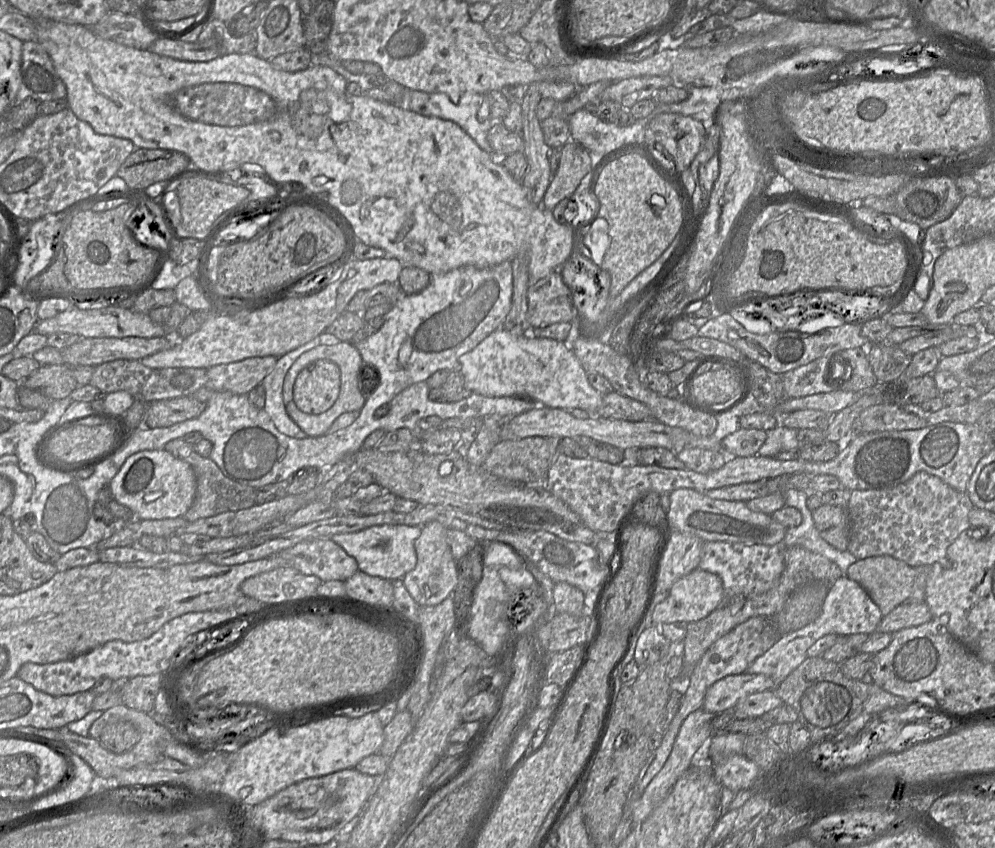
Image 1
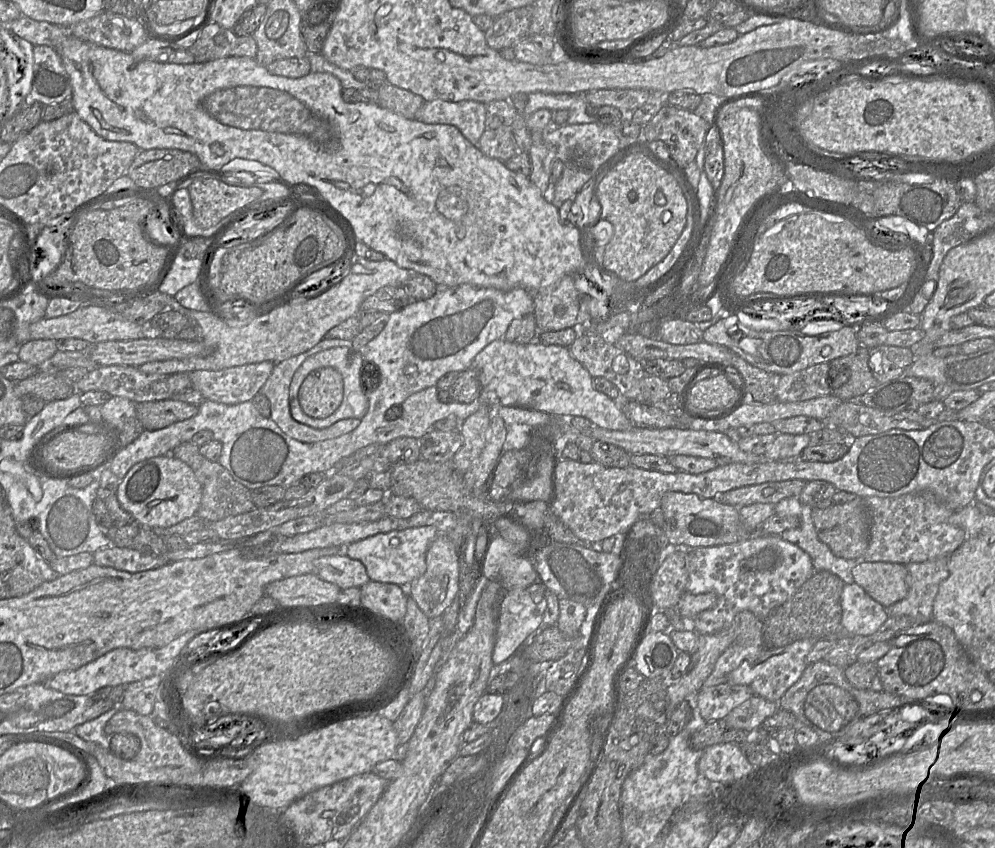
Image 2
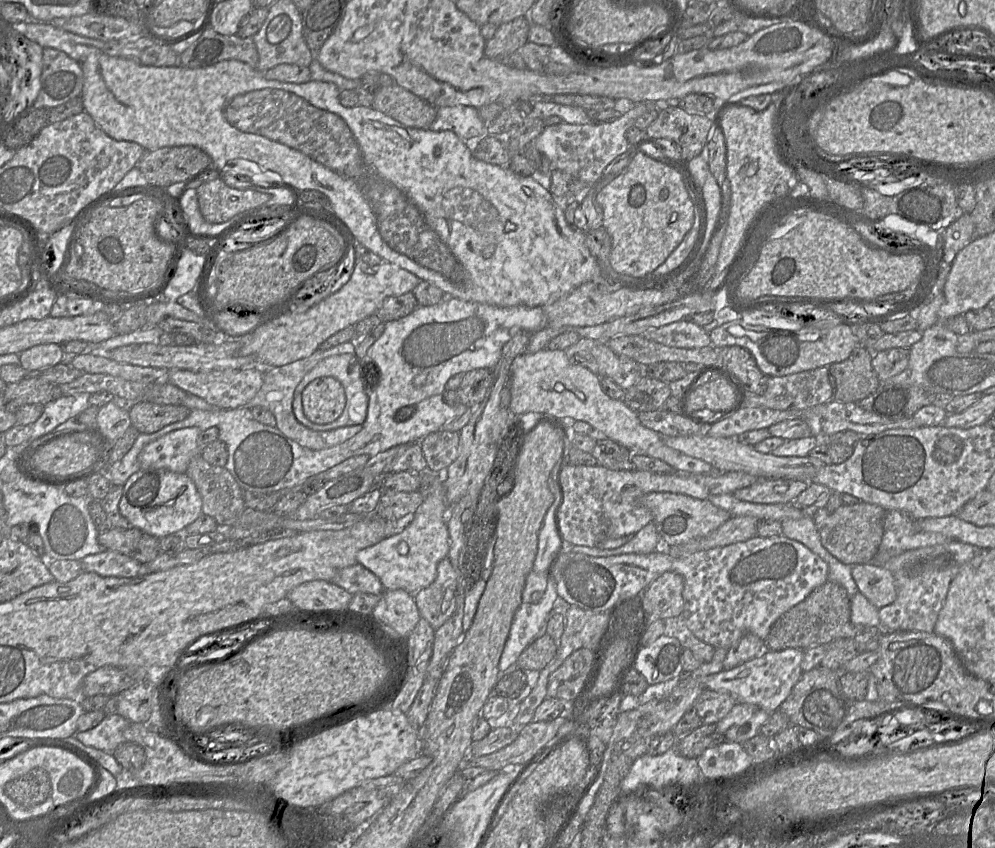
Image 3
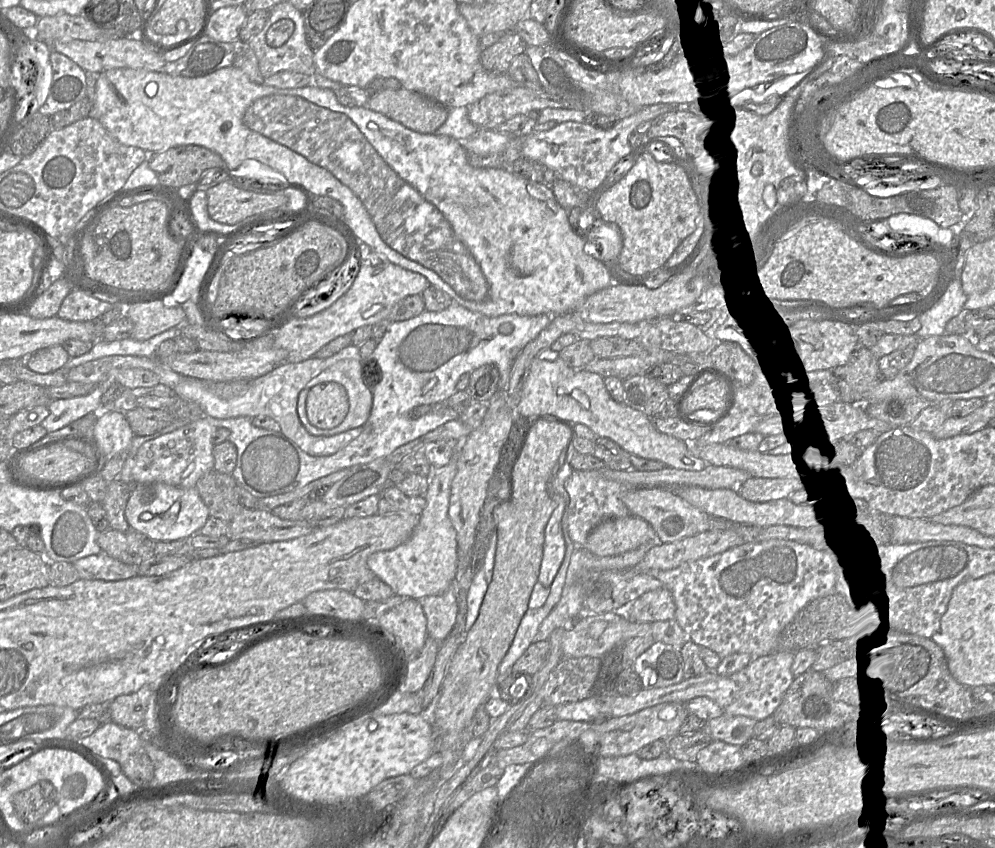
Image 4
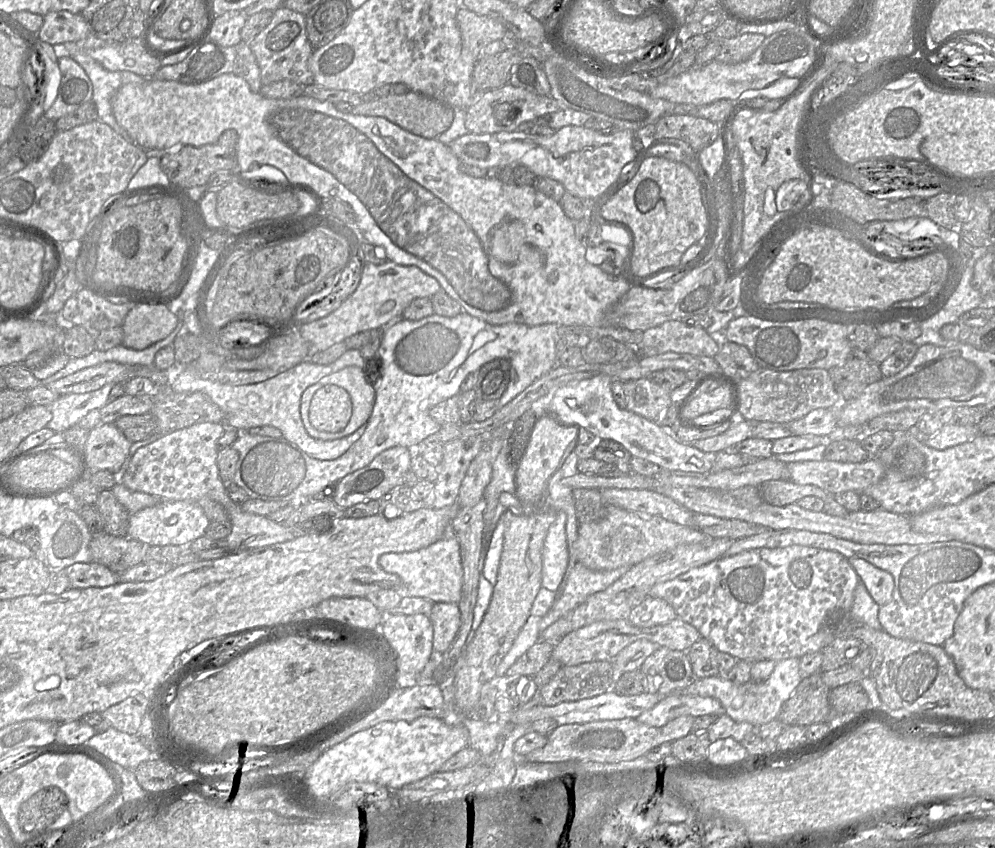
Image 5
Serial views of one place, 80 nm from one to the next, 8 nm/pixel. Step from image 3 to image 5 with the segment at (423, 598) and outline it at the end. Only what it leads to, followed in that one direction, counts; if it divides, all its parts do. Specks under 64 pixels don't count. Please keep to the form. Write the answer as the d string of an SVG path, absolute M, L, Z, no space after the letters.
M434 602L429 619L433 626L433 650L443 654L451 646L460 627L458 604Z

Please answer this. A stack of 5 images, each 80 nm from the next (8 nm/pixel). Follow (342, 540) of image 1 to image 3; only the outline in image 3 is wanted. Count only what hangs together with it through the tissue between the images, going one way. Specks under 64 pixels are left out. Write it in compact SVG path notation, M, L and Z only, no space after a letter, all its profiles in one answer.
M447 469L438 472L434 483L430 485L430 492L425 494L423 503L413 517L404 522L402 530L358 551L357 562L378 577L384 590L402 589L415 595L435 580L438 563L448 556L450 549L448 505L444 490L446 479Z

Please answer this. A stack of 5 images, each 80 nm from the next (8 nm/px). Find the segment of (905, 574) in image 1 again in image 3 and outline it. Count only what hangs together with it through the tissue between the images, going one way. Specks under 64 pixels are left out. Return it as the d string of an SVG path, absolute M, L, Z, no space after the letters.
M876 563L855 565L852 576L859 592L876 608L886 607L895 601L895 580L885 567Z

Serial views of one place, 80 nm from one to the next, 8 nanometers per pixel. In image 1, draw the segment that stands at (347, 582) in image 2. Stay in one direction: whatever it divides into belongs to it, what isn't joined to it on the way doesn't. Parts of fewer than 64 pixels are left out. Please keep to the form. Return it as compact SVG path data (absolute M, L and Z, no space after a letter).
M307 539L277 554L287 561L289 567L305 575L314 575L323 582L329 580L345 581L358 571L356 560L349 556L332 539Z

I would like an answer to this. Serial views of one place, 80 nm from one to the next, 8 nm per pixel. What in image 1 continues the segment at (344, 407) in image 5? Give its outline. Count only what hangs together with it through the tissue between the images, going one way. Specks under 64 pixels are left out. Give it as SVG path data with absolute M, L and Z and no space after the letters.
M317 360L297 375L293 400L307 414L322 414L338 399L341 388L341 371L330 360Z

